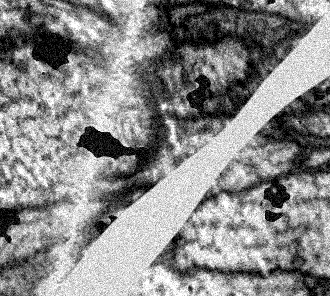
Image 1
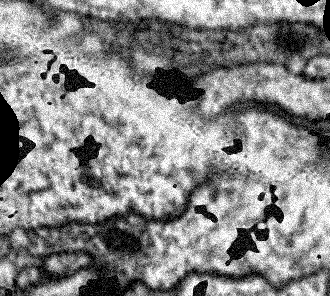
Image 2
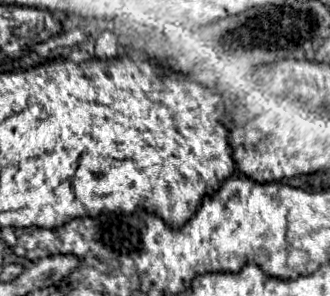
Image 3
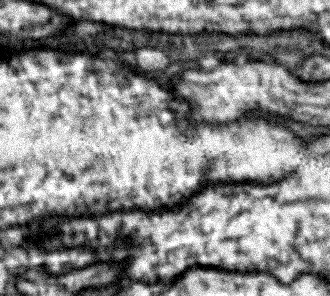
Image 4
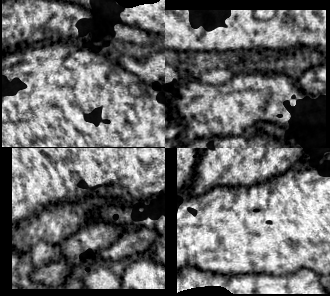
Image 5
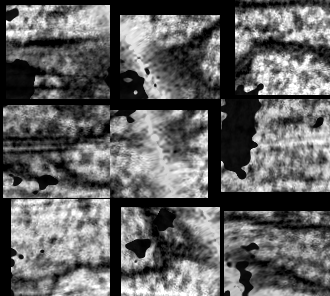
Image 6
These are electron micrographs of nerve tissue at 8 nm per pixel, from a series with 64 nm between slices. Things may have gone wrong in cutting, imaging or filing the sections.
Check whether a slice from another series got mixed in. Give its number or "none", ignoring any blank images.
none

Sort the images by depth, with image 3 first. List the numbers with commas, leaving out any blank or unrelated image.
3, 2, 4, 5, 1, 6

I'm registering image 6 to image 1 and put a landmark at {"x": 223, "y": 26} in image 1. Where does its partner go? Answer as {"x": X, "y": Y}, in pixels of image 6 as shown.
{"x": 94, "y": 59}

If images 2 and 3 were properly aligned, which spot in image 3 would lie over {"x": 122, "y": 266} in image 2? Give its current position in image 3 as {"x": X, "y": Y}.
{"x": 128, "y": 268}

